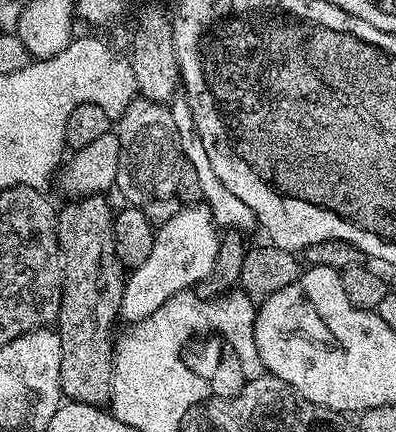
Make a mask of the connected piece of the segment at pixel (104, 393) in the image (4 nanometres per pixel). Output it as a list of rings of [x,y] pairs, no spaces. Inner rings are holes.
[[[85,194],[77,197],[69,206],[60,206],[56,216],[56,235],[60,245],[60,256],[64,259],[64,291],[62,292],[62,304],[58,319],[58,333],[60,336],[60,392],[65,399],[91,406],[103,407],[112,396],[112,364],[114,361],[114,338],[112,342],[112,325],[118,322],[122,296],[124,295],[124,283],[126,281],[126,268],[118,260],[118,252],[114,248],[114,206],[107,202],[104,194]]]

